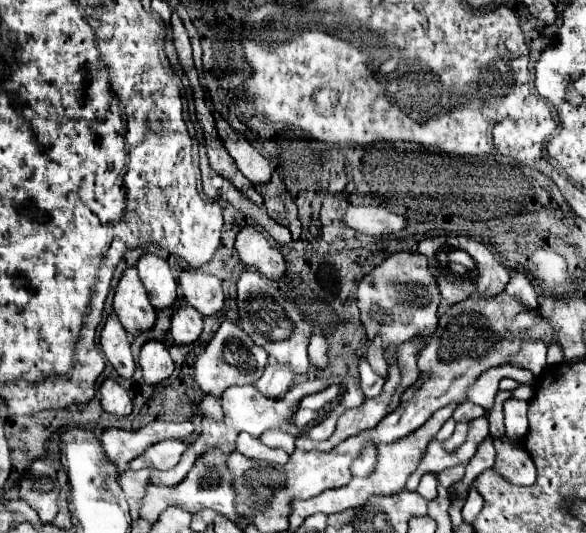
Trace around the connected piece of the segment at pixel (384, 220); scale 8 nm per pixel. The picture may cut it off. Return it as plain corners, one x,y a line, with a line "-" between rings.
350,207
344,215
344,223
348,223
352,229
364,235
382,237
392,235
408,227
408,219
402,215
394,215
388,209
382,207

